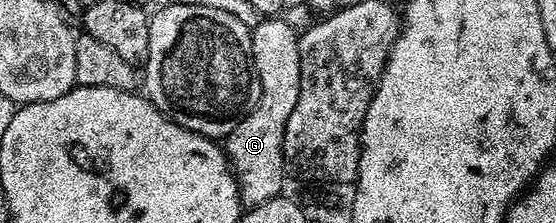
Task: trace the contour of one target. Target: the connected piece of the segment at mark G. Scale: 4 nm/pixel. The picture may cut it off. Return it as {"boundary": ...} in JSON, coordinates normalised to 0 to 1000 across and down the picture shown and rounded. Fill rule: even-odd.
{"boundary":[[[477,76],[451,139],[455,179],[455,309],[459,372],[466,404],[459,426],[453,498],[401,628],[401,673],[412,700],[412,740],[419,789],[426,798],[426,848],[433,861],[435,915],[462,928],[473,901],[487,901],[507,870],[505,834],[516,789],[516,735],[509,686],[509,596],[516,596],[516,538],[531,493],[531,453],[538,453],[541,377],[541,260],[538,256],[538,139],[516,103],[511,76]]]}

